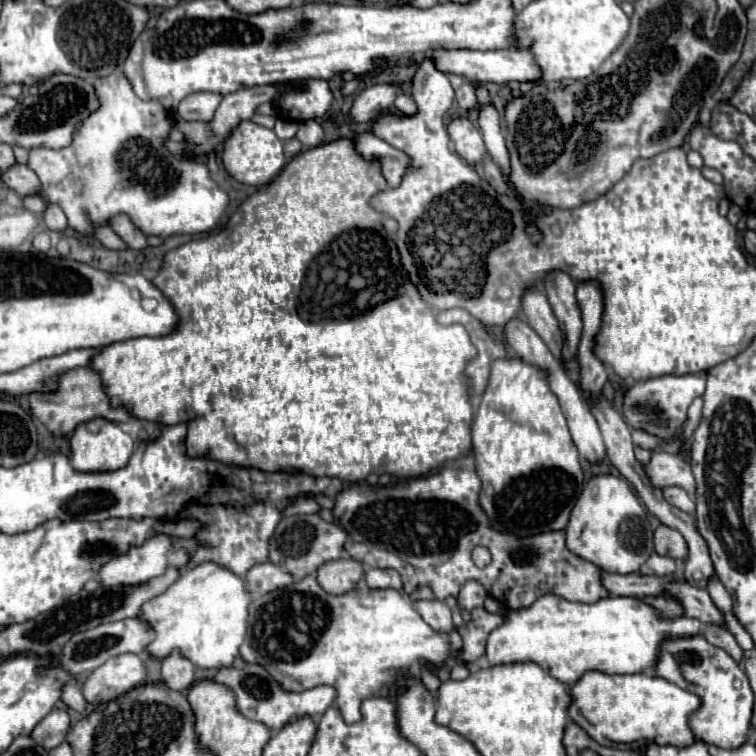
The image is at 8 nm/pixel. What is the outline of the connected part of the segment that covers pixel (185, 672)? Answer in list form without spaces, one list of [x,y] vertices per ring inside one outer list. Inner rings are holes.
[[[178,650],[162,658],[162,680],[172,688],[172,690],[184,690],[192,684],[194,678],[194,664],[184,658]]]

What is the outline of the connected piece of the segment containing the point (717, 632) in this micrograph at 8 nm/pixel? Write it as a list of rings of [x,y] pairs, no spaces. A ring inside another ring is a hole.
[[[706,624],[706,626],[704,626],[704,638],[706,638],[710,644],[714,644],[714,646],[726,650],[736,662],[742,662],[742,648],[738,646],[736,638],[734,638],[724,626]]]

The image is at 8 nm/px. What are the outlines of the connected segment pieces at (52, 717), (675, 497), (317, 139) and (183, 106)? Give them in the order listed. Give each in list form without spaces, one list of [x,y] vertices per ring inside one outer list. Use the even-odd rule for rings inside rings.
[[[52,710],[38,726],[32,730],[32,738],[40,744],[46,746],[46,750],[52,750],[54,746],[60,746],[70,730],[70,716],[66,710]]]
[[[670,486],[670,488],[662,488],[662,492],[664,492],[664,498],[666,498],[666,502],[670,502],[672,506],[676,506],[676,508],[680,508],[680,510],[686,510],[686,512],[694,512],[694,508],[696,508],[696,504],[694,504],[694,500],[690,498],[690,494],[686,492],[686,490],[682,490],[682,488],[678,488],[678,486]]]
[[[306,120],[300,124],[300,130],[296,134],[296,138],[304,144],[304,146],[316,146],[316,144],[322,144],[324,140],[324,132],[320,128],[320,124],[316,120]]]
[[[194,92],[180,102],[178,114],[184,120],[206,120],[206,122],[210,122],[210,118],[214,118],[214,110],[218,108],[220,100],[222,100],[222,96],[218,96],[218,94]]]

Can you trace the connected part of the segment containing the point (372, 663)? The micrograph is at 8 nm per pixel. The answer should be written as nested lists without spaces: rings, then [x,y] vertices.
[[[314,576],[304,578],[300,582],[294,582],[294,586],[286,586],[282,590],[274,590],[264,596],[256,596],[250,606],[250,638],[244,640],[240,652],[242,658],[250,664],[262,664],[284,690],[302,692],[320,684],[330,684],[338,690],[336,706],[346,718],[346,722],[360,722],[360,704],[362,700],[376,694],[388,680],[394,680],[400,672],[408,672],[412,664],[428,664],[428,666],[444,666],[450,658],[456,662],[462,662],[466,666],[474,664],[478,658],[486,654],[486,638],[488,634],[498,628],[504,622],[504,612],[490,614],[482,606],[472,610],[472,618],[468,624],[456,628],[462,636],[462,648],[452,650],[450,648],[450,636],[446,632],[432,630],[422,616],[412,608],[410,600],[398,592],[398,590],[370,590],[370,588],[358,588],[342,596],[328,594],[322,590],[318,580]]]

